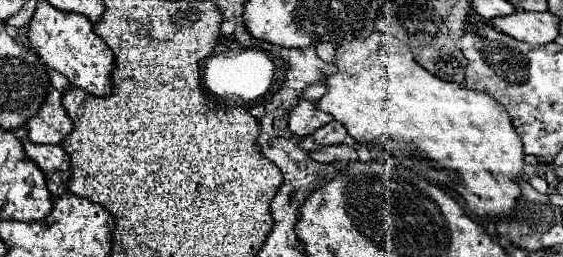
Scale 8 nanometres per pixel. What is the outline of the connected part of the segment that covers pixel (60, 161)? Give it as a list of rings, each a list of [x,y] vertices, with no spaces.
[[[23,139],[25,153],[29,159],[39,163],[47,175],[49,191],[57,197],[67,193],[67,183],[71,177],[71,161],[61,145],[35,145],[29,139]]]

